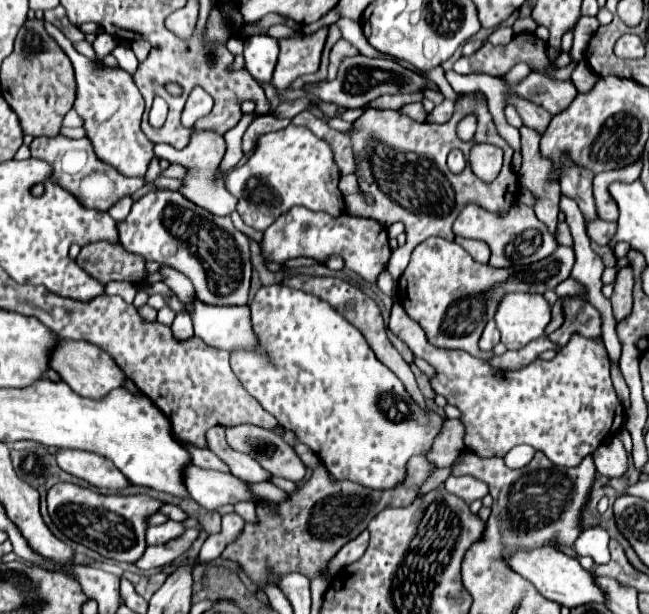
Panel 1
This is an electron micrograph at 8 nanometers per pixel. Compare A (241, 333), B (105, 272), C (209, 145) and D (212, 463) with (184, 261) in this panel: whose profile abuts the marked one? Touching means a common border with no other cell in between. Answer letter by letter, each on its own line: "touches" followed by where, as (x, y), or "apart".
A: touches (217, 304)
B: touches (132, 252)
C: touches (200, 206)
D: apart

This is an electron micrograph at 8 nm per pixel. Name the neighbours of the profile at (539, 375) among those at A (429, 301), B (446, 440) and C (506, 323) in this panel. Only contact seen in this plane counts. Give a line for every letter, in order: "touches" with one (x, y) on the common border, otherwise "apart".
A: touches (430, 342)
B: touches (464, 432)
C: apart

